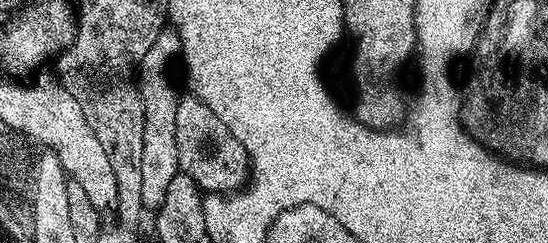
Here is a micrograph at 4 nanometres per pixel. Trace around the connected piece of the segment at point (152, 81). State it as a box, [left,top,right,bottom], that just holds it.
[138,27,181,211]

